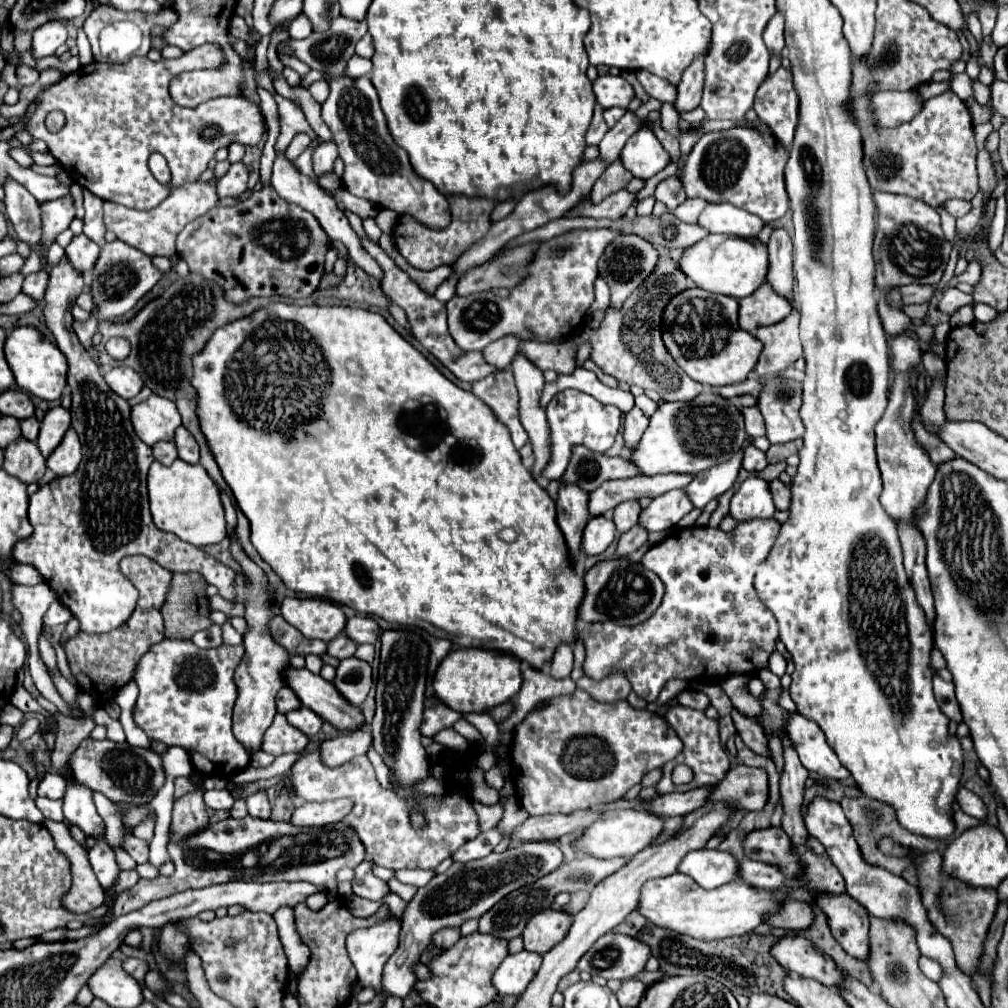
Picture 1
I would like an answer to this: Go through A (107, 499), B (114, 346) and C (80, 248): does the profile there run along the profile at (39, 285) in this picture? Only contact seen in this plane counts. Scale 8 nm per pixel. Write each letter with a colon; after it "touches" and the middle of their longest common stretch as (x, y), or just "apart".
A: touches (47, 285)
B: apart
C: apart

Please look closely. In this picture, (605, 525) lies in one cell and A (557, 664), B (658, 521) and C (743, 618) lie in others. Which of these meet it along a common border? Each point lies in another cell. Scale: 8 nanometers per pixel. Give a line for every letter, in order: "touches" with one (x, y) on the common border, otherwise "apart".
A: apart
B: apart
C: apart

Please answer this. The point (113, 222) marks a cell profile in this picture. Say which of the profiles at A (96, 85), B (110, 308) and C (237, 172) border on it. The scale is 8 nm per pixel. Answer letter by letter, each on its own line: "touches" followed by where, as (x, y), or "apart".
A: touches (136, 208)
B: touches (134, 247)
C: touches (218, 180)

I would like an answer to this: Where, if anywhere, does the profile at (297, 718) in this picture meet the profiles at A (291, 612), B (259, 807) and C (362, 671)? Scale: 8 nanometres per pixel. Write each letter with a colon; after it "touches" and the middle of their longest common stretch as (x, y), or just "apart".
A: apart
B: apart
C: apart

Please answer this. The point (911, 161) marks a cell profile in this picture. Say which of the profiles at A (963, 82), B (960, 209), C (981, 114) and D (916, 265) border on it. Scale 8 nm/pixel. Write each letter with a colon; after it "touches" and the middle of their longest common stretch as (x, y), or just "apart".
A: touches (957, 94)
B: touches (955, 198)
C: touches (969, 112)
D: touches (907, 196)

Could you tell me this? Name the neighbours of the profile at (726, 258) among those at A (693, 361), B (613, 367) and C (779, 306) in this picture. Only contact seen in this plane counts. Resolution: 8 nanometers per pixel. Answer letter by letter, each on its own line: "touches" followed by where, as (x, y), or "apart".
A: touches (716, 292)
B: touches (685, 274)
C: touches (753, 291)

